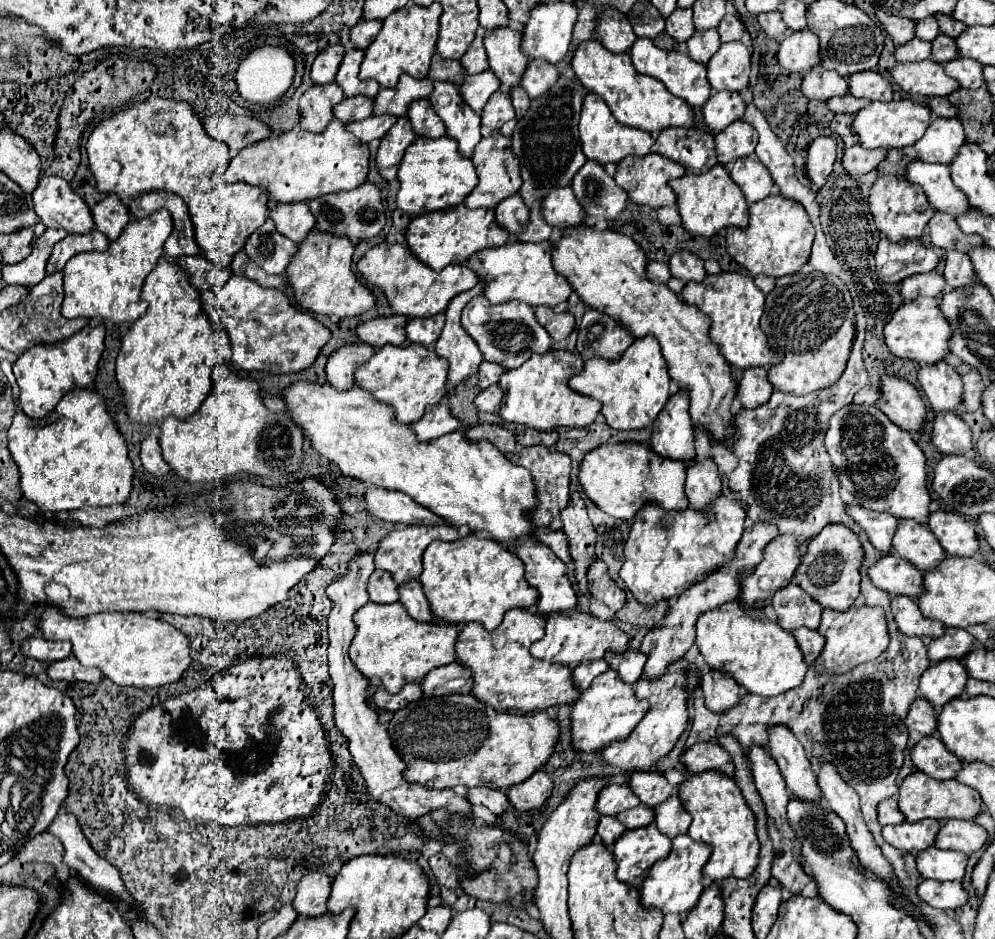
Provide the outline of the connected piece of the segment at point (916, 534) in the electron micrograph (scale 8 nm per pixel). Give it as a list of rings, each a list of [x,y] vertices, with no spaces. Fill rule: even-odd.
[[[900,520],[900,528],[894,536],[894,552],[920,572],[934,570],[946,558],[946,552],[936,536],[914,520]]]

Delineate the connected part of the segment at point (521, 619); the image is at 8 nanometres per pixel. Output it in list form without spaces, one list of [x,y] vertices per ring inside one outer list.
[[[514,608],[508,614],[504,614],[502,624],[492,632],[484,630],[482,624],[476,622],[464,624],[456,642],[456,658],[460,664],[452,662],[432,670],[421,683],[424,694],[426,696],[451,694],[444,684],[452,678],[470,678],[472,670],[474,678],[472,694],[476,694],[478,700],[484,700],[486,704],[494,706],[500,712],[512,708],[532,712],[560,704],[572,706],[580,698],[580,692],[576,690],[570,666],[544,662],[530,654],[530,646],[544,636],[544,622],[546,620],[542,616],[534,616],[528,610]]]

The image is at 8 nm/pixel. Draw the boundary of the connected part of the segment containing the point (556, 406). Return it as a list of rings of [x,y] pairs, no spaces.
[[[550,350],[546,354],[536,354],[520,368],[508,370],[500,378],[500,388],[504,392],[504,404],[500,408],[500,416],[506,422],[516,422],[536,430],[554,430],[558,426],[566,428],[586,428],[594,424],[596,416],[602,410],[600,400],[592,400],[588,396],[580,396],[568,386],[568,380],[580,374],[584,362],[576,352]]]

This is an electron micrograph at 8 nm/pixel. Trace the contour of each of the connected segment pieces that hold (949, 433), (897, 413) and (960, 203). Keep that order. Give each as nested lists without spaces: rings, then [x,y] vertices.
[[[938,412],[934,416],[932,444],[942,454],[968,454],[974,450],[970,426],[952,412]]]
[[[896,376],[882,378],[882,396],[878,408],[902,430],[920,434],[926,426],[926,406],[918,390]]]
[[[914,160],[908,164],[906,178],[912,184],[922,186],[922,190],[924,190],[924,194],[934,210],[946,212],[952,218],[958,218],[960,214],[970,210],[968,198],[964,196],[964,192],[960,192],[954,186],[948,166]]]

